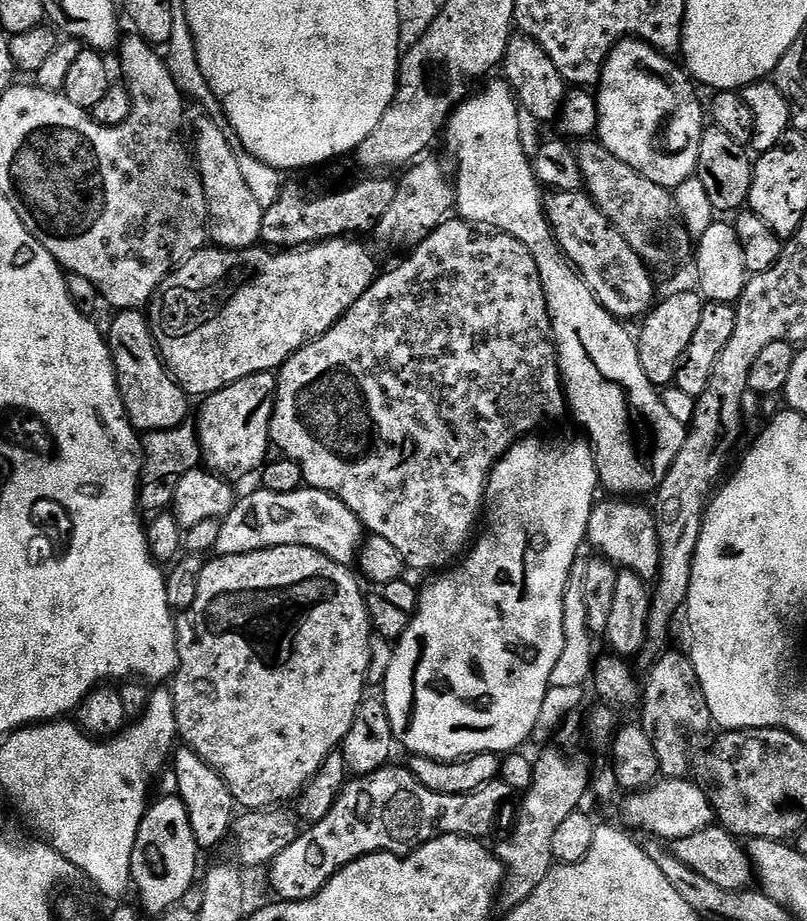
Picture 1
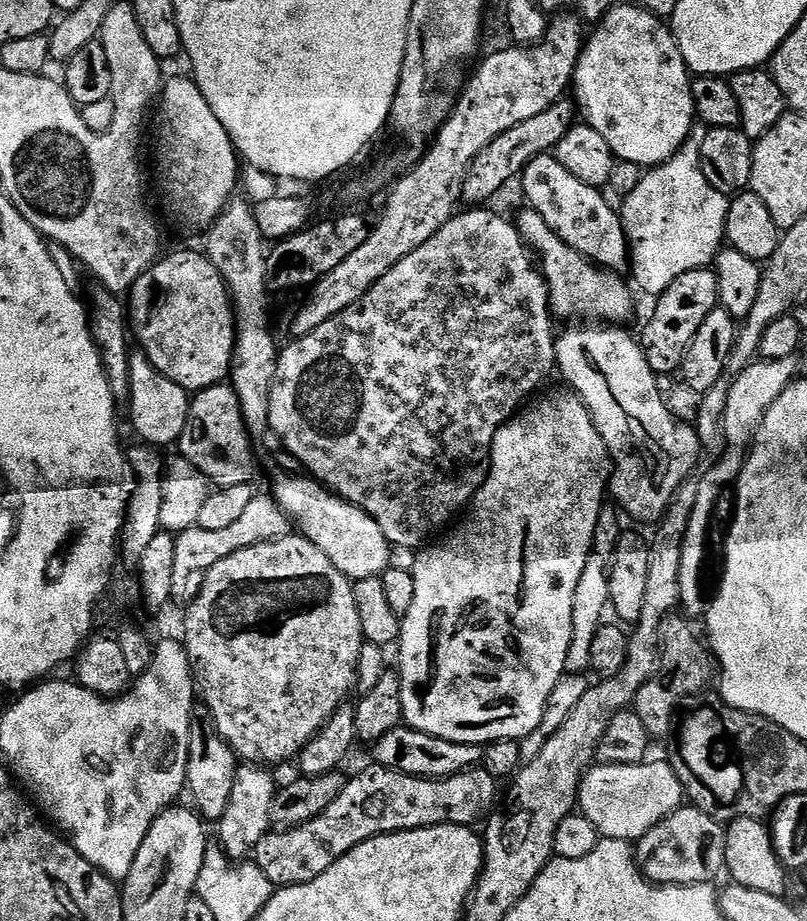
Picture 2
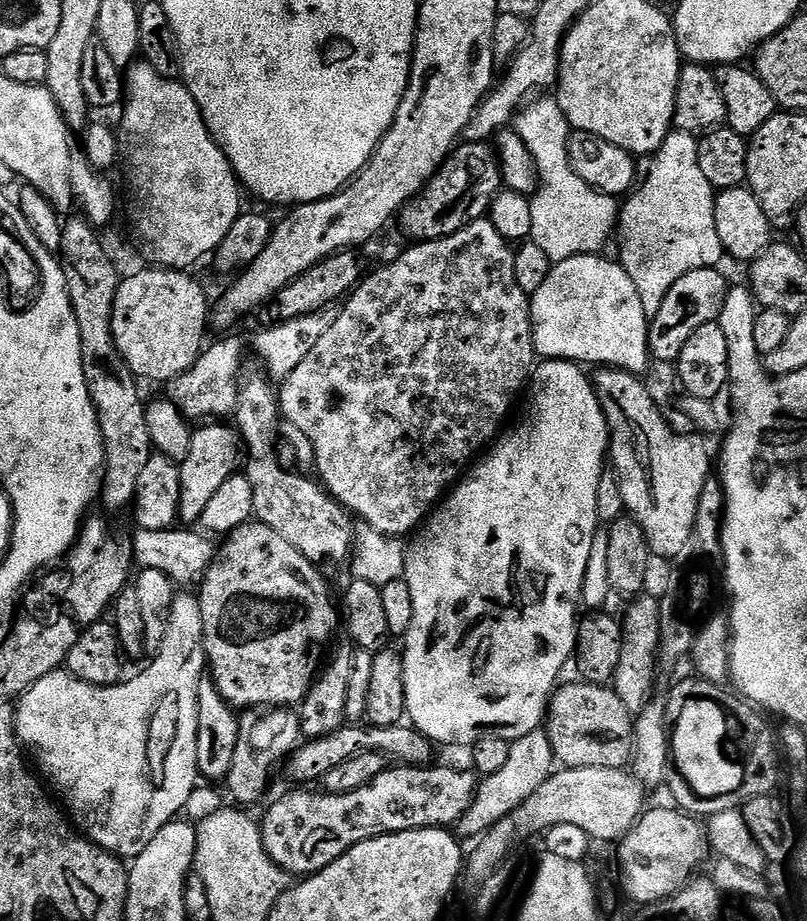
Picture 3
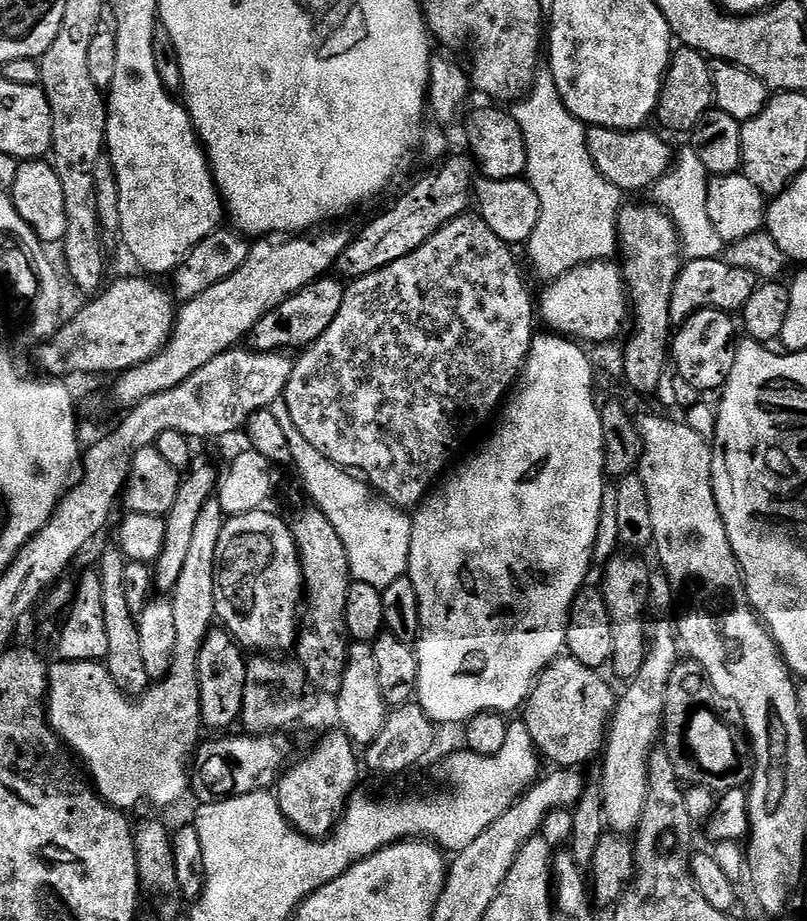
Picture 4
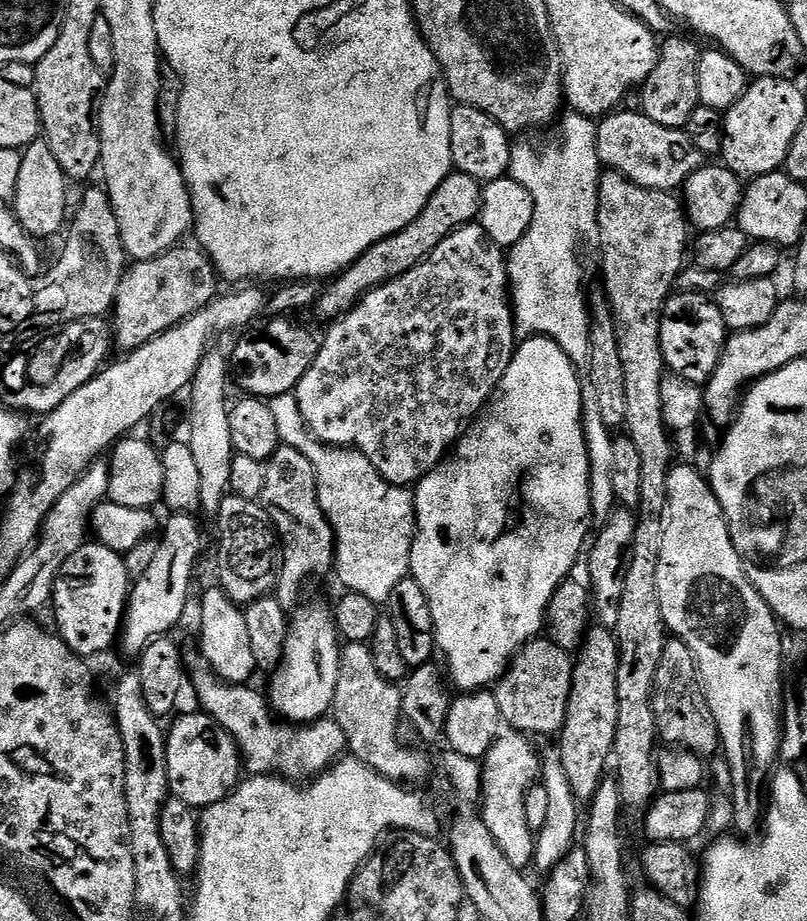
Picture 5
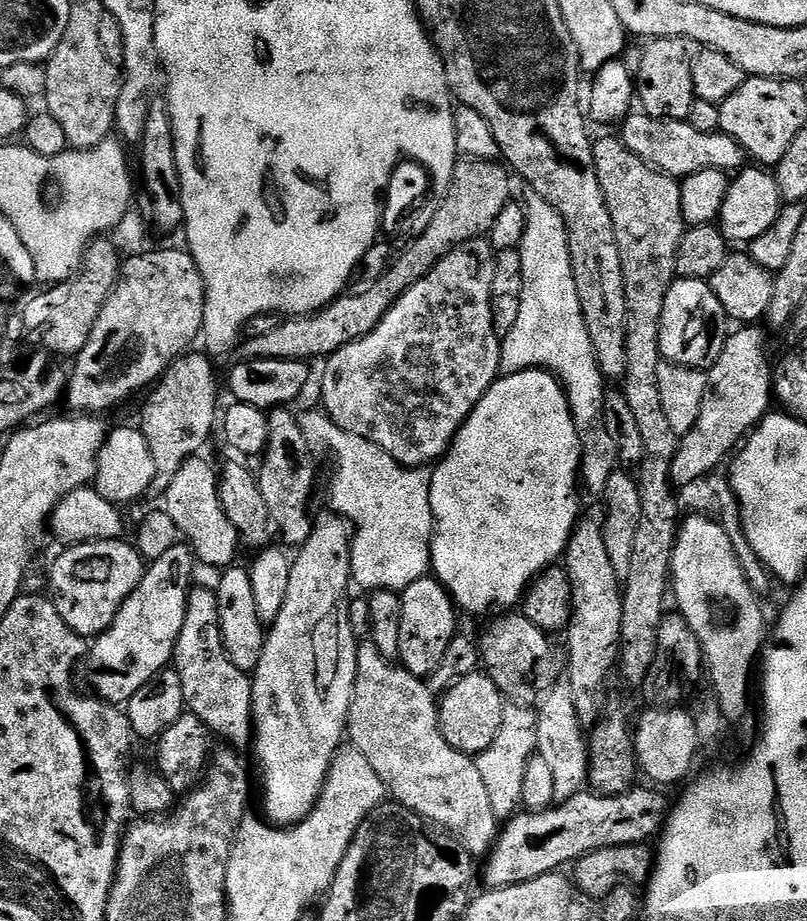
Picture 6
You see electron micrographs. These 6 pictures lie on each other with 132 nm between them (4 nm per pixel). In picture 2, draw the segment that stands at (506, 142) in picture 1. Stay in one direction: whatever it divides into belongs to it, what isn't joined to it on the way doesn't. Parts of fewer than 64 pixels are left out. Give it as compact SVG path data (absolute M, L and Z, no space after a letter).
M586 326L590 328L572 328L565 336L561 335L556 342L556 366L559 375L564 375L564 380L569 389L575 392L579 396L580 401L588 408L588 412L592 416L594 426L598 430L598 434L602 434L602 438L608 444L608 455L610 457L610 496L617 500L615 503L619 505L625 513L629 512L636 520L641 520L644 524L649 526L655 525L661 518L666 514L666 510L672 505L672 499L674 494L679 488L689 483L692 471L696 468L696 463L699 462L700 456L702 457L702 445L698 434L696 433L695 427L691 423L684 423L681 420L677 420L675 416L668 409L668 402L665 393L660 393L660 384L658 381L657 373L653 372L650 362L646 362L646 354L644 353L643 347L638 343L632 336L627 336L624 332L616 326Z

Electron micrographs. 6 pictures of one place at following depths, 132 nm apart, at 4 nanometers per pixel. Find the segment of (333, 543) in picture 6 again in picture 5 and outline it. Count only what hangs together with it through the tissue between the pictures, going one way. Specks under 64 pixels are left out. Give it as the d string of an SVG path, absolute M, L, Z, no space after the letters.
M316 604L291 621L284 658L271 677L270 703L277 717L297 725L323 720L331 713L334 690L338 690L341 647L342 637L337 632L336 617L331 607Z

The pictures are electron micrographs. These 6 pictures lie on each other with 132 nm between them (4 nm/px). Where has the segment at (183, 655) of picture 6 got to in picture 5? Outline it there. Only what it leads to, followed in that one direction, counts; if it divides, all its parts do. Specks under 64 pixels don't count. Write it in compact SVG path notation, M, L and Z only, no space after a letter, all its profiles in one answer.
M200 654L187 657L186 672L190 677L191 691L192 688L196 691L196 700L200 703L197 705L231 734L240 747L243 767L251 775L273 775L289 782L311 782L345 755L348 747L346 734L342 734L342 726L338 726L336 720L325 718L297 725L285 722L274 715L265 693L263 696L252 686L219 680Z

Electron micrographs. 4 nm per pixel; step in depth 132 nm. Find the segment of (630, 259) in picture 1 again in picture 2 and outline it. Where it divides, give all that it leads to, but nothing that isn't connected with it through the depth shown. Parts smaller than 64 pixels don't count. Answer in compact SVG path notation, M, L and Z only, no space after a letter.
M545 154L534 158L525 166L518 184L524 187L524 196L527 207L533 208L545 219L546 225L566 244L572 247L588 261L609 272L624 274L629 271L629 247L627 236L623 230L623 222L620 220L620 213L614 207L608 205L608 200L601 189L582 182L582 178L574 178L562 162L558 162L555 154Z

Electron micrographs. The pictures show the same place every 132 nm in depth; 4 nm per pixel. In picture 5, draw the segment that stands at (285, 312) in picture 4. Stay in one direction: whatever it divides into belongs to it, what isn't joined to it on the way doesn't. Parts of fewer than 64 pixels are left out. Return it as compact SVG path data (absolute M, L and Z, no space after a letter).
M272 318L265 328L257 332L249 331L236 344L236 349L230 352L230 376L241 388L245 397L259 397L270 401L278 394L295 392L298 382L302 382L302 374L314 366L314 358L318 358L321 333L311 332L300 324L295 324L292 318Z

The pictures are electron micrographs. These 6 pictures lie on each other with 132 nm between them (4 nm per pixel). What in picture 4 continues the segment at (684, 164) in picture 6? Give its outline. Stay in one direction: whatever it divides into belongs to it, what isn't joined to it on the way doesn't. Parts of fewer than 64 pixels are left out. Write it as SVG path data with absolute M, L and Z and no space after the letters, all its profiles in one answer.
M588 128L588 150L594 166L621 193L647 193L673 165L674 149L663 140L663 135L655 136L648 131L614 132L609 128Z

